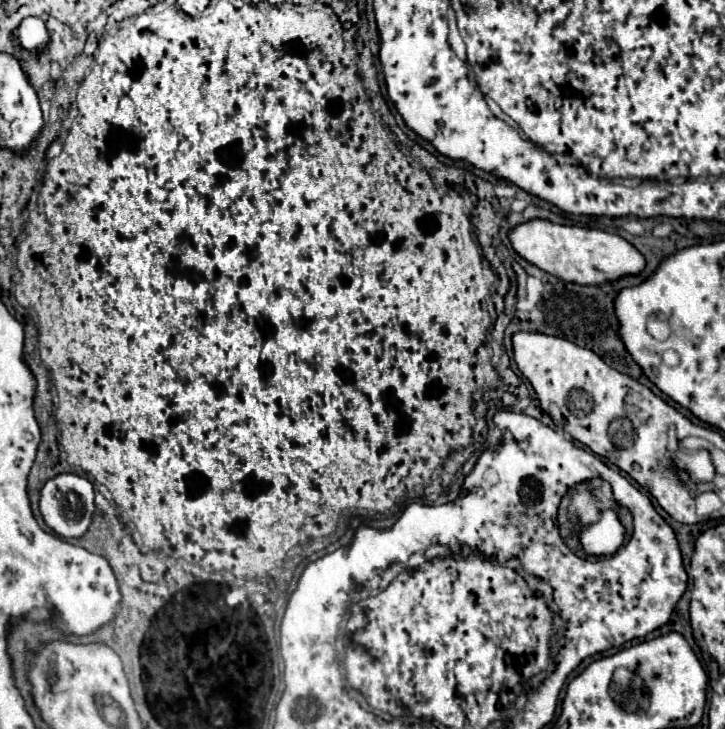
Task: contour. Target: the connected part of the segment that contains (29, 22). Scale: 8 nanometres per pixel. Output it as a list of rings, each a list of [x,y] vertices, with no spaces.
[[[26,17],[20,25],[12,31],[12,41],[18,49],[32,53],[34,57],[42,55],[50,47],[50,33],[42,19]]]

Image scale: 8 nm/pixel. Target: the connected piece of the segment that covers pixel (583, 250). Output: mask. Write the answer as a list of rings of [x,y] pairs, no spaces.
[[[532,219],[512,227],[508,239],[514,251],[528,263],[564,281],[576,281],[580,285],[602,285],[604,281],[616,281],[622,275],[638,275],[644,269],[644,257],[626,239],[600,229]]]

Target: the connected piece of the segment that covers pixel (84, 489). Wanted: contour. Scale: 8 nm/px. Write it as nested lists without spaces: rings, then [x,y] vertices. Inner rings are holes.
[[[64,473],[64,475],[58,475],[58,477],[50,479],[42,487],[42,491],[40,491],[40,513],[46,521],[46,525],[56,535],[66,537],[66,539],[82,537],[82,535],[86,535],[86,531],[92,525],[92,517],[94,517],[94,511],[96,511],[94,497],[96,497],[94,487],[86,477]]]

